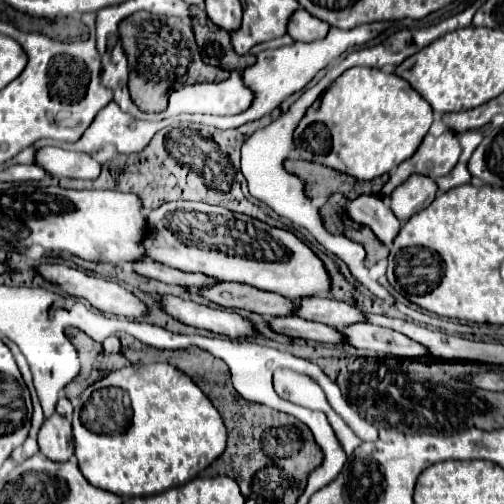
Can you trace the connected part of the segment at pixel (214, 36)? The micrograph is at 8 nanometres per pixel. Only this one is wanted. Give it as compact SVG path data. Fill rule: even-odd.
M190 7L190 23L196 37L196 45L200 47L200 55L204 63L222 67L226 71L238 71L256 63L252 53L238 55L230 43L228 31L216 27L204 9Z

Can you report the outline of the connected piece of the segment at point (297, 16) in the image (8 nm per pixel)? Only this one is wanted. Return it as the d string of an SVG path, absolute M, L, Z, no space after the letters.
M302 7L296 9L292 13L292 17L288 19L288 35L294 41L318 41L318 39L324 39L328 29L330 29L328 23L316 19L314 15L308 15L308 11L304 11Z

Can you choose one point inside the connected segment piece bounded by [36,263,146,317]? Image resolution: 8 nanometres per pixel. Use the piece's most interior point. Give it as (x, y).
(108, 297)

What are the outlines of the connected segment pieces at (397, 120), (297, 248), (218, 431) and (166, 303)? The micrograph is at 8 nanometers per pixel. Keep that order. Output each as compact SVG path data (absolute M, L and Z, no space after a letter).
M354 67L308 107L294 131L294 149L304 161L332 167L358 181L370 181L414 155L432 121L432 107L404 79L380 69Z
M170 201L160 205L148 213L148 235L144 235L140 245L148 251L148 259L168 267L204 273L220 281L248 283L262 291L284 295L286 299L300 299L316 293L326 297L330 293L330 277L324 263L298 237L218 205L194 201Z
M168 363L128 365L114 371L86 387L78 405L80 408L73 413L72 430L80 471L90 485L120 497L144 497L180 487L204 471L226 449L226 427L218 409L186 373Z
M154 295L154 297L164 309L164 313L168 313L172 319L184 325L190 325L196 329L208 329L220 335L228 335L232 339L258 335L246 319L242 319L238 313L230 309L200 305L188 297L174 297L174 295Z

